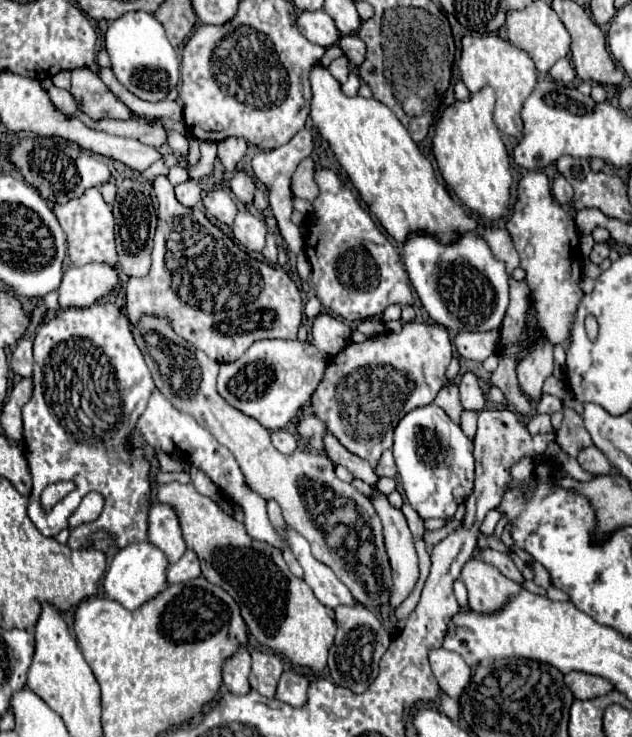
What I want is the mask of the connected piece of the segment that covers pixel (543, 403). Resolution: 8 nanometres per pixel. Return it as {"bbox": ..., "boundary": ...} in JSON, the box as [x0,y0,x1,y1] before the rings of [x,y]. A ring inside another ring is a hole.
{"bbox":[537,395,563,413],"boundary":[[[543,395],[539,405],[537,405],[537,413],[555,413],[559,411],[563,405],[561,405],[561,399],[557,399],[555,395]]]}

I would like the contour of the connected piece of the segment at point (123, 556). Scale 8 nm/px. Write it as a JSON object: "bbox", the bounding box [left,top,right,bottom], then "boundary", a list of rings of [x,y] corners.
{"bbox":[103,541,169,609],"boundary":[[[149,541],[127,545],[115,553],[105,573],[103,589],[109,599],[119,601],[127,609],[137,609],[155,595],[159,595],[163,589],[167,589],[167,567],[169,567],[167,555]]]}

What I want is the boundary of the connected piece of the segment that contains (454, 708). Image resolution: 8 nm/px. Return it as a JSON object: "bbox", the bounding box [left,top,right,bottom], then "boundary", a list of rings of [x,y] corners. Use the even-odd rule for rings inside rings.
{"bbox":[439,693,461,721],"boundary":[[[445,693],[441,695],[441,701],[439,701],[439,705],[441,705],[441,711],[451,719],[451,721],[459,721],[459,715],[461,715],[461,711],[459,711],[459,703],[457,701],[453,701],[451,697],[447,697]]]}

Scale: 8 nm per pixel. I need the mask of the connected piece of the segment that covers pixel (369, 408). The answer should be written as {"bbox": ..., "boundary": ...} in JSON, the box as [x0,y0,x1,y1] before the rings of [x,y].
{"bbox":[311,321,453,469],"boundary":[[[419,321],[405,323],[399,333],[383,333],[363,343],[349,343],[329,359],[325,375],[311,397],[311,409],[345,449],[375,469],[381,453],[393,447],[397,423],[415,407],[431,403],[445,385],[445,371],[451,359],[453,347],[447,329]]]}

